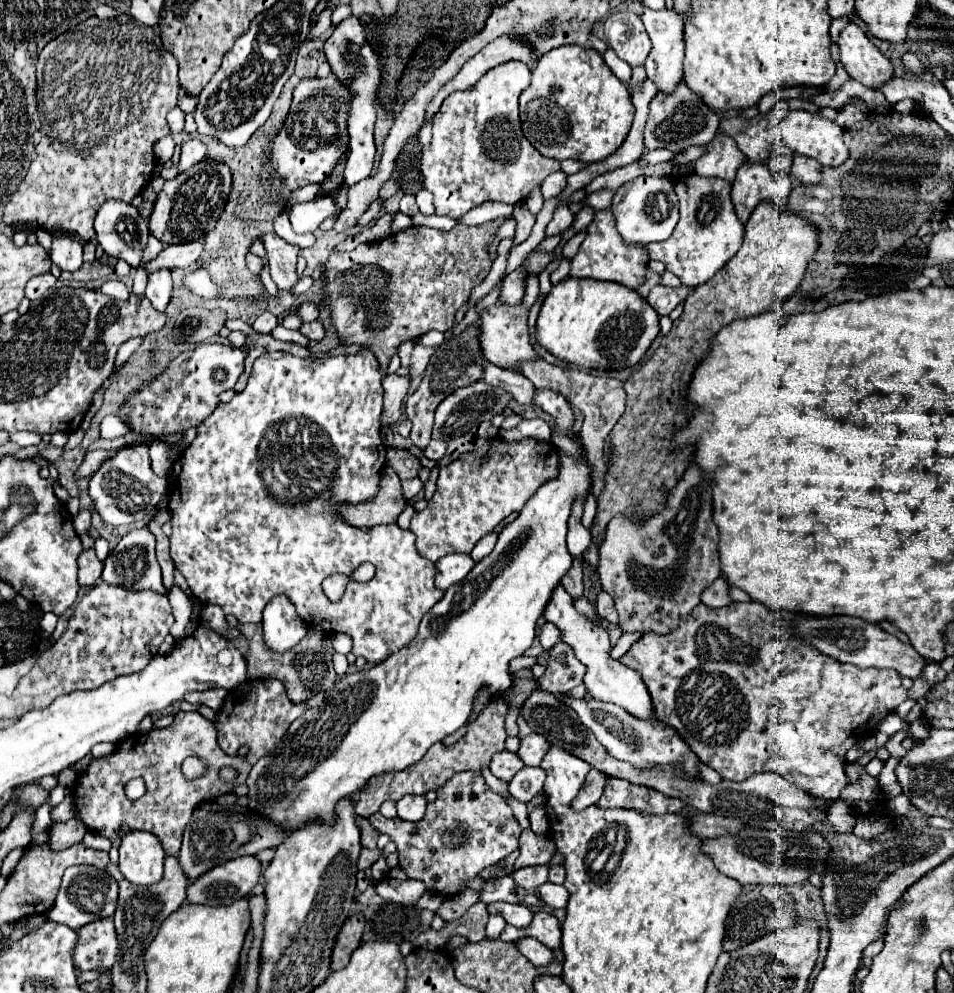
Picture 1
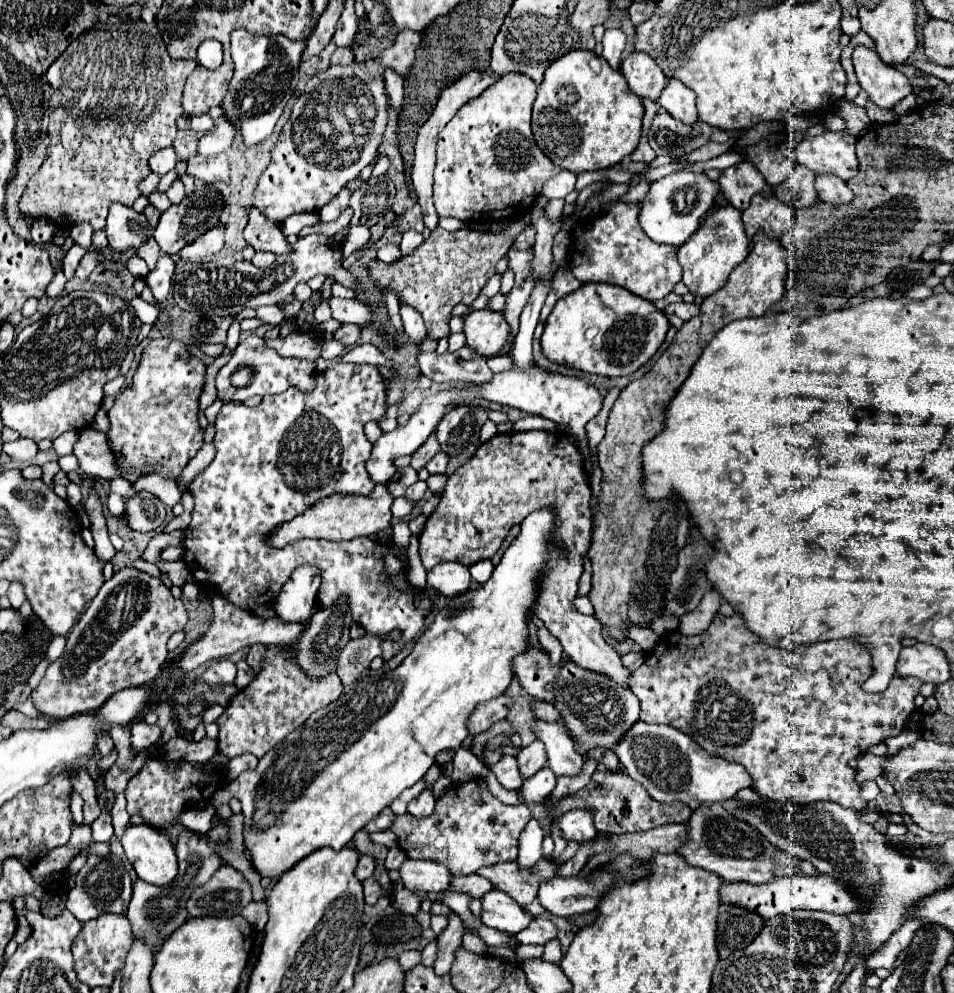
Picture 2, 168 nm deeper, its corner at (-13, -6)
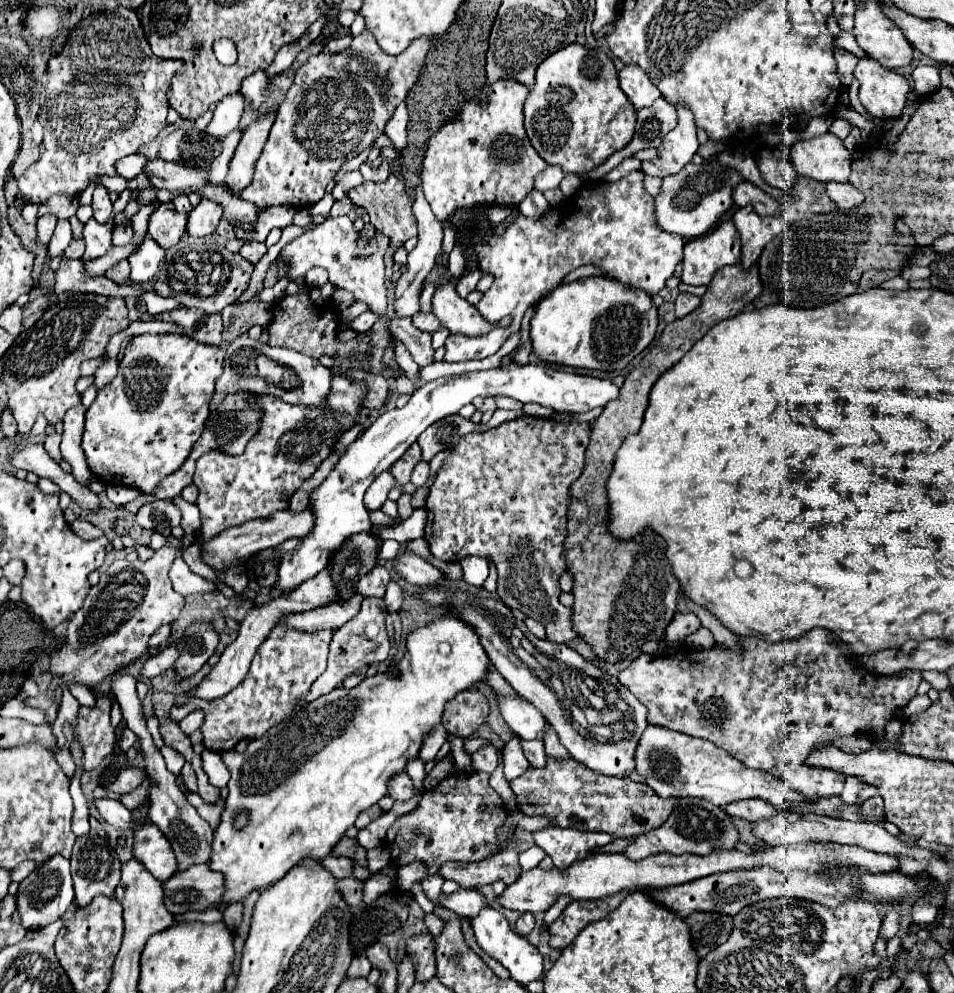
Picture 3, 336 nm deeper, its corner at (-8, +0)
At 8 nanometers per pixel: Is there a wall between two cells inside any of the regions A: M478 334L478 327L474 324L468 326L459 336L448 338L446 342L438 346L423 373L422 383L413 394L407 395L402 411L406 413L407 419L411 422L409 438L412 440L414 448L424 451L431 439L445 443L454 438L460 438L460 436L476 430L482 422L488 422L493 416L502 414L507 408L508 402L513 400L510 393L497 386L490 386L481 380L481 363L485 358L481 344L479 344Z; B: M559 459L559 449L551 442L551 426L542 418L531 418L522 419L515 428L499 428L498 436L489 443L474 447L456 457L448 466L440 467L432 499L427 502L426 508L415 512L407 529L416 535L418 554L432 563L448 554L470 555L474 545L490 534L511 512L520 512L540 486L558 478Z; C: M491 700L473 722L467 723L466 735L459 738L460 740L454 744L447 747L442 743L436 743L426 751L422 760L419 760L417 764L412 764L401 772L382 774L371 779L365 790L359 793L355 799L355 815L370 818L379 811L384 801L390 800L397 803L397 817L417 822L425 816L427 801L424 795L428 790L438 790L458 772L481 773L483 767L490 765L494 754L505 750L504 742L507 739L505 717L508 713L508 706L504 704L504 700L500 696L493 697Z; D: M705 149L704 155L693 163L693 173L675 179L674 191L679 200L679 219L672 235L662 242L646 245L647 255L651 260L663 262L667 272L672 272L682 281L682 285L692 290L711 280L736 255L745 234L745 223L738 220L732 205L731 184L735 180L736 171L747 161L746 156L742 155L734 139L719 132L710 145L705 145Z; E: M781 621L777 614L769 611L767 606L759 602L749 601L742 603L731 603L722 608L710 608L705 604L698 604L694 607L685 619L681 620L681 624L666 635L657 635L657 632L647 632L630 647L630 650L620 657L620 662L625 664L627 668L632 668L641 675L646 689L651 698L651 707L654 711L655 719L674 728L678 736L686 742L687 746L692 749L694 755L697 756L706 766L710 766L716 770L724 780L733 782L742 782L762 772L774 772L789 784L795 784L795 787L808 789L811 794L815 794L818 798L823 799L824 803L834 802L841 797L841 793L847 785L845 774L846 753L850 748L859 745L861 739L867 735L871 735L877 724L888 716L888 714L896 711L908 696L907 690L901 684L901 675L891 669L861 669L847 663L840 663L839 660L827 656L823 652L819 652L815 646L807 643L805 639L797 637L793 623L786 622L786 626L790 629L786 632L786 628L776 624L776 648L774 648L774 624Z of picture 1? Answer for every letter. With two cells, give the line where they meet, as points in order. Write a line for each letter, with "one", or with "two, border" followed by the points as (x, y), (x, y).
A: two, border (480, 379), (457, 387), (435, 408), (431, 438)
B: two, border (498, 436), (509, 442), (519, 441), (525, 437), (538, 441), (550, 441)
C: two, border (423, 795), (406, 794), (396, 802)
D: two, border (693, 173), (706, 177), (720, 177), (730, 184)
E: one

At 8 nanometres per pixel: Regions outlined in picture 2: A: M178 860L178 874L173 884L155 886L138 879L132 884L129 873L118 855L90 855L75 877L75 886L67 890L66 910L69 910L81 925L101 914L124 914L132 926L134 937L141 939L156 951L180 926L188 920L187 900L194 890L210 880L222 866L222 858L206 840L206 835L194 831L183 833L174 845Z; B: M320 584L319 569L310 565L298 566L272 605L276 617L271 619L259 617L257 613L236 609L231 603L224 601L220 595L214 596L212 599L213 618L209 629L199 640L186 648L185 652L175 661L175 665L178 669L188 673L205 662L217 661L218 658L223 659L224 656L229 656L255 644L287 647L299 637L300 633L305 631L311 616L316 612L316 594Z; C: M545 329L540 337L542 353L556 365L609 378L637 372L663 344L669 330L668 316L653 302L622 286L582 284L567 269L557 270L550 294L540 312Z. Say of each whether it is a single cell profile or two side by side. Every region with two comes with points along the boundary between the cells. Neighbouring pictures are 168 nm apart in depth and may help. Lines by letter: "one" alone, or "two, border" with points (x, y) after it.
A: two, border (132, 884), (130, 899), (126, 914)
B: two, border (276, 617), (285, 624), (305, 625)
C: two, border (582, 285), (564, 294), (554, 304), (545, 322)

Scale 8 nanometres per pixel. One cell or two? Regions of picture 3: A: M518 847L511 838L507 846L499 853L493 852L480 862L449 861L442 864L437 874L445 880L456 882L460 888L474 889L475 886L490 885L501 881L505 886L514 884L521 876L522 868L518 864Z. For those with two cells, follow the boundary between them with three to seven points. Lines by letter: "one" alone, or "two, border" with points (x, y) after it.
A: one

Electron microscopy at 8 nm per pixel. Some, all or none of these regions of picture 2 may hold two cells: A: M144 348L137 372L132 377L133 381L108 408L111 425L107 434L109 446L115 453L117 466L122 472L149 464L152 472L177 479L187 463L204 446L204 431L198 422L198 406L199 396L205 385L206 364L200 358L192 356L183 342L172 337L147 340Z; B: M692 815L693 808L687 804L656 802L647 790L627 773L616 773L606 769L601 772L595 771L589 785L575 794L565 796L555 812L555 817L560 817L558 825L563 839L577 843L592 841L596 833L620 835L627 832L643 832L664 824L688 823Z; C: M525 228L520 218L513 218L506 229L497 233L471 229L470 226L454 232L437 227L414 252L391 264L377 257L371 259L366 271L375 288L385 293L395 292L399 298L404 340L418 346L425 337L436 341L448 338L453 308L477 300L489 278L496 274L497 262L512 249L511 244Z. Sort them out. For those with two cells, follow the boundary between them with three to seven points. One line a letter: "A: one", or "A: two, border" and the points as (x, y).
A: one
B: two, border (560, 817), (569, 809), (576, 807), (587, 808), (593, 814), (593, 825), (598, 832)
C: two, border (400, 303), (407, 303), (422, 317), (427, 336)

